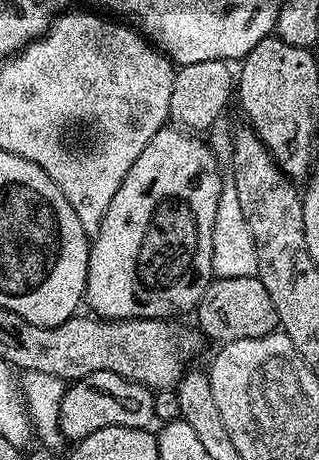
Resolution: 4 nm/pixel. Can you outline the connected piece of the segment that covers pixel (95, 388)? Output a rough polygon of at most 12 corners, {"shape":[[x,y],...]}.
{"shape":[[96,372],[65,389],[59,426],[76,442],[107,426],[154,427],[154,393]]}

